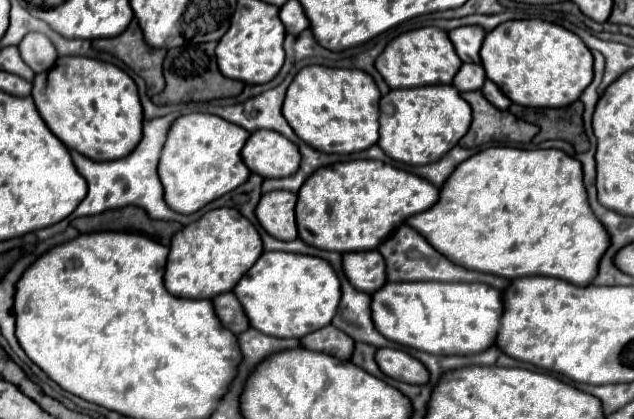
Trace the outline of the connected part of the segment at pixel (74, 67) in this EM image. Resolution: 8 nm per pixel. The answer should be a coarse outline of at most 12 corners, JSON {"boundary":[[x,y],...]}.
{"boundary":[[88,57],[34,77],[48,129],[92,161],[142,139],[136,83]]}

